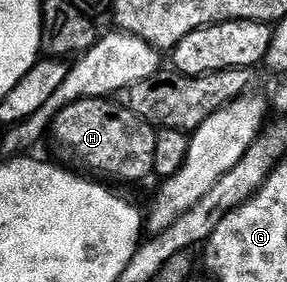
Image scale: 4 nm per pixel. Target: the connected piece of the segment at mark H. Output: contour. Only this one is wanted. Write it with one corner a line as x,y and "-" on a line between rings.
114,98
78,99
73,105
66,107
55,118
53,139
63,146
63,151
75,163
96,171
99,175
108,175
111,179
143,179
155,170
155,154
157,153
158,134
156,128
146,123
137,113
133,113
122,102

